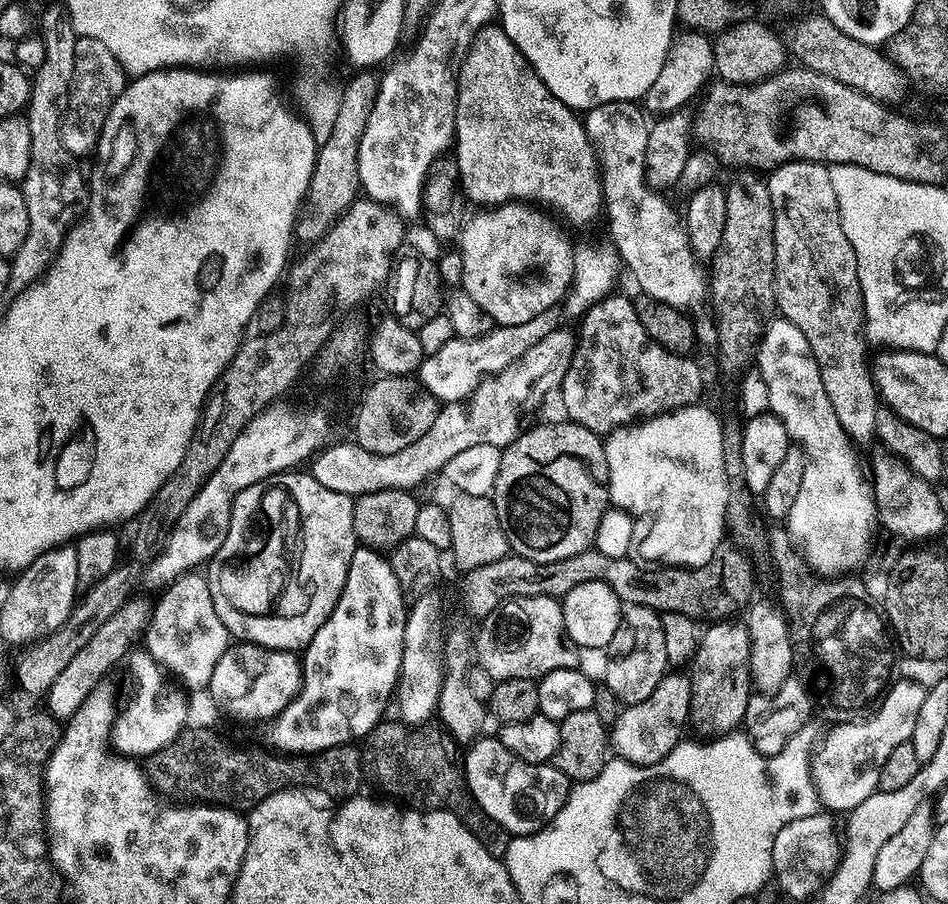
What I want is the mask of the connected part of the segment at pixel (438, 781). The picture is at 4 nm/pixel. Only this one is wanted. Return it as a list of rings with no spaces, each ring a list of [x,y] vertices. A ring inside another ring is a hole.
[[[388,718],[377,724],[376,729],[366,737],[366,745],[368,744],[369,750],[372,751],[372,760],[370,756],[371,775],[373,772],[377,782],[392,795],[389,797],[401,805],[430,812],[453,812],[464,822],[464,825],[471,828],[472,833],[482,842],[482,846],[486,846],[486,850],[490,850],[492,856],[504,857],[508,849],[509,837],[492,823],[491,818],[472,799],[472,793],[468,790],[468,782],[464,779],[464,769],[458,752],[456,756],[457,741],[443,730],[437,730],[437,732],[409,730],[403,723],[393,720]]]

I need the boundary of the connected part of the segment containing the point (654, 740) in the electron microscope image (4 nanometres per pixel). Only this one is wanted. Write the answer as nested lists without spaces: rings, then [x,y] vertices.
[[[669,671],[662,678],[662,682],[654,686],[654,694],[650,694],[650,698],[627,705],[623,709],[624,713],[616,721],[611,721],[610,744],[619,759],[629,760],[631,764],[657,764],[662,762],[662,758],[666,758],[666,754],[670,754],[670,750],[674,750],[674,746],[678,746],[685,739],[684,723],[689,723],[692,711],[692,682],[687,675],[683,676],[680,672],[683,671]]]

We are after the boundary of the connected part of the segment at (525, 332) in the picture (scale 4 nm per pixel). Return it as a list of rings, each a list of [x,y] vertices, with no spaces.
[[[551,308],[538,314],[538,318],[530,318],[530,322],[522,322],[518,326],[501,324],[483,332],[481,336],[464,334],[453,338],[440,350],[425,355],[418,369],[418,383],[437,402],[452,404],[465,401],[484,379],[500,373],[504,368],[513,367],[516,360],[528,356],[538,342],[546,338],[546,334],[561,327],[560,322],[561,313]]]

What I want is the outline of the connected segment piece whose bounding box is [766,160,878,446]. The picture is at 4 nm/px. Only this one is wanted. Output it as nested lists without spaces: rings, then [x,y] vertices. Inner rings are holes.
[[[792,160],[767,175],[766,186],[773,208],[775,307],[779,315],[794,322],[794,326],[802,330],[806,342],[810,342],[810,350],[818,362],[818,374],[822,374],[822,386],[826,386],[826,398],[830,398],[834,414],[838,414],[842,430],[853,445],[859,446],[877,439],[875,418],[878,397],[867,357],[864,358],[864,303],[856,277],[856,259],[841,228],[840,211],[828,169],[827,165],[810,163],[808,160]]]

